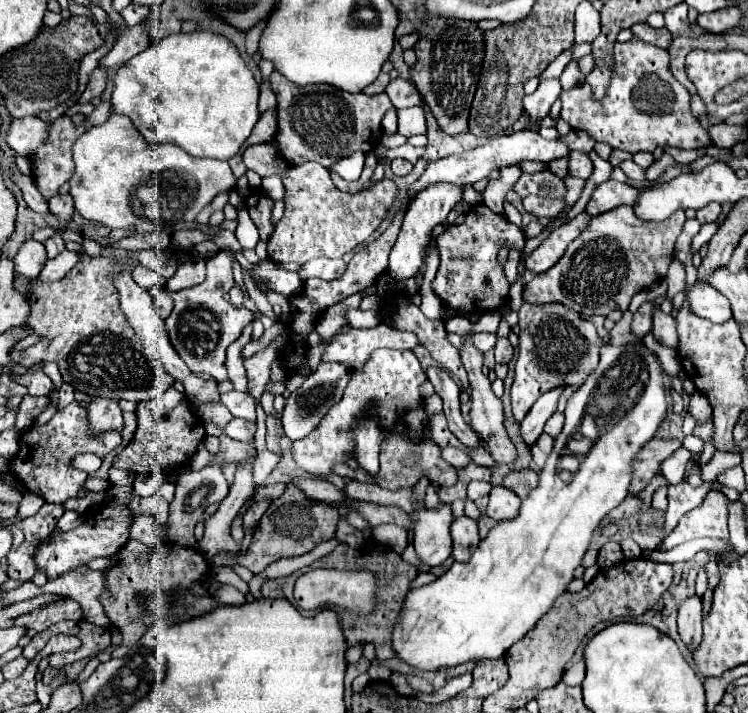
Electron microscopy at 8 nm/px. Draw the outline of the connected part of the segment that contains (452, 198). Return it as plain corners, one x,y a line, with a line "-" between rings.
437,182
437,184
431,184
427,188
423,188
419,194
415,194
405,210
405,216
403,216
403,224
401,224
401,232
397,236
397,242
391,250
391,256
389,256
389,268
387,268
387,274
393,278
393,280
409,280
417,274
419,266
421,266
421,252
427,244
427,238
431,234
431,230
441,224
449,210
453,208
453,204
457,200
461,200
461,194
463,194
463,188
457,186
457,184
447,184
447,182

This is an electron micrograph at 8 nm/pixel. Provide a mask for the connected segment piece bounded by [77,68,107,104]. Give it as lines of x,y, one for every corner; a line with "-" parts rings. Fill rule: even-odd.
95,68
89,78
89,84
87,84
85,92
79,96
77,104
85,104
85,102
93,102
93,98
101,98
105,84
107,84
107,72
101,68

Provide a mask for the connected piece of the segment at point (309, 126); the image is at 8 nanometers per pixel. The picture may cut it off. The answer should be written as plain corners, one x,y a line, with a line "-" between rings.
273,72
269,80
279,100
279,130
275,140
279,144
279,154
289,164
303,164
315,160
329,168
343,154
353,154
357,150
369,152
375,150
381,142
381,118
387,110
393,108
391,100
385,94
351,94
329,84
297,86
285,80
279,72

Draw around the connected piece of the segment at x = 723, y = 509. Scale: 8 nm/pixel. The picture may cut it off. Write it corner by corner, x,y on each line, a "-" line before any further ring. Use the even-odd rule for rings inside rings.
709,492
701,506
683,516
681,524
677,524
671,536
663,542
663,550
671,550
695,538
729,538
727,504
729,500
725,498
725,494

